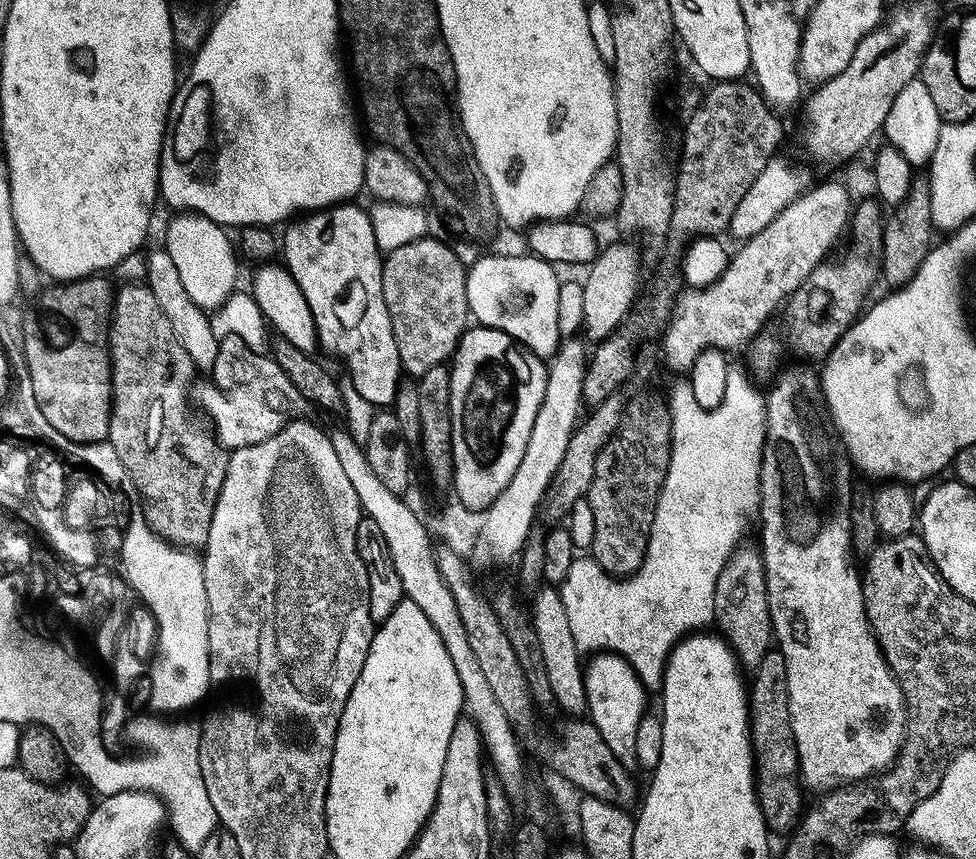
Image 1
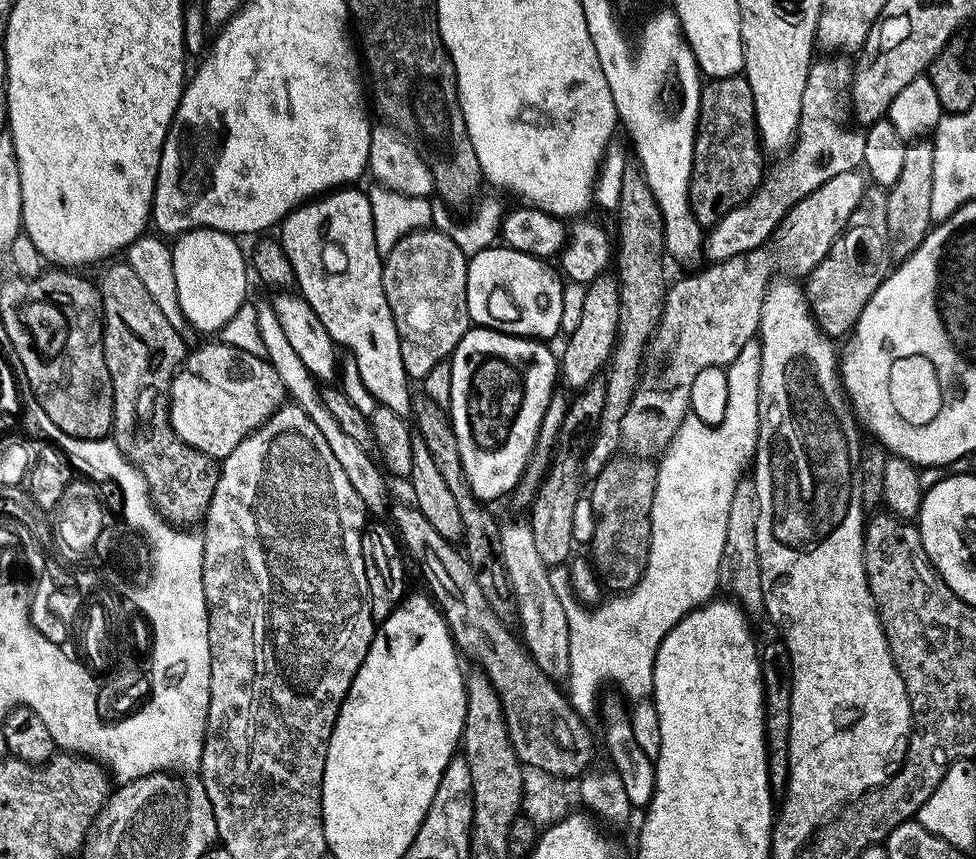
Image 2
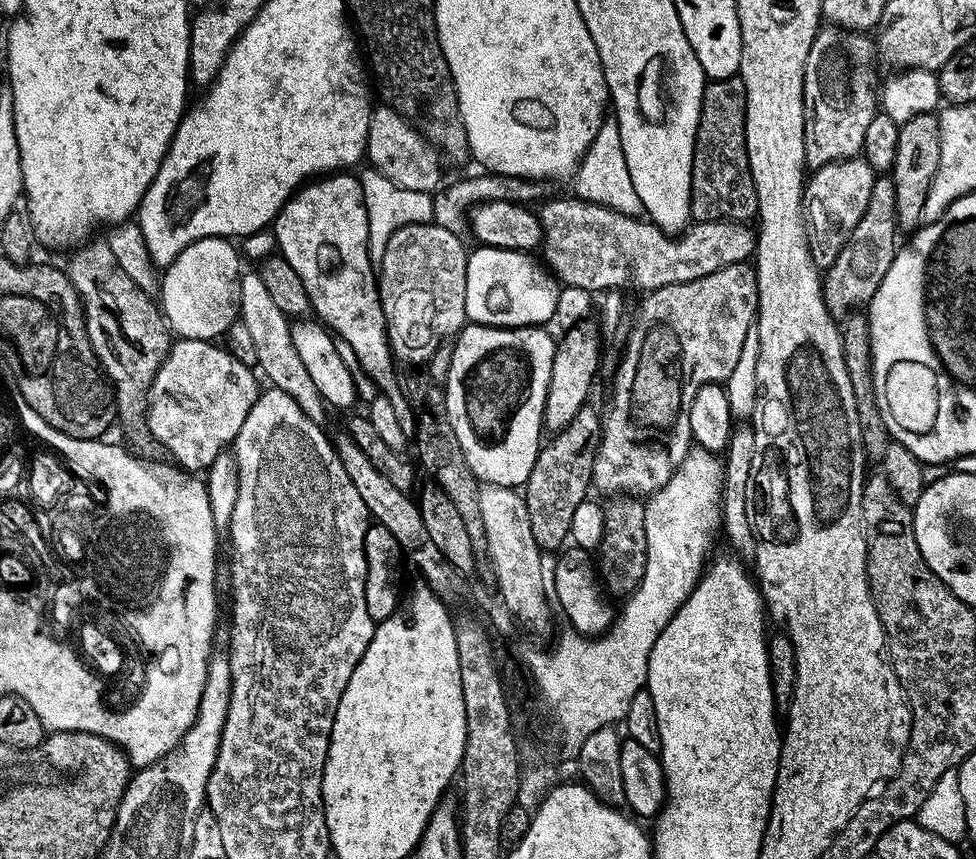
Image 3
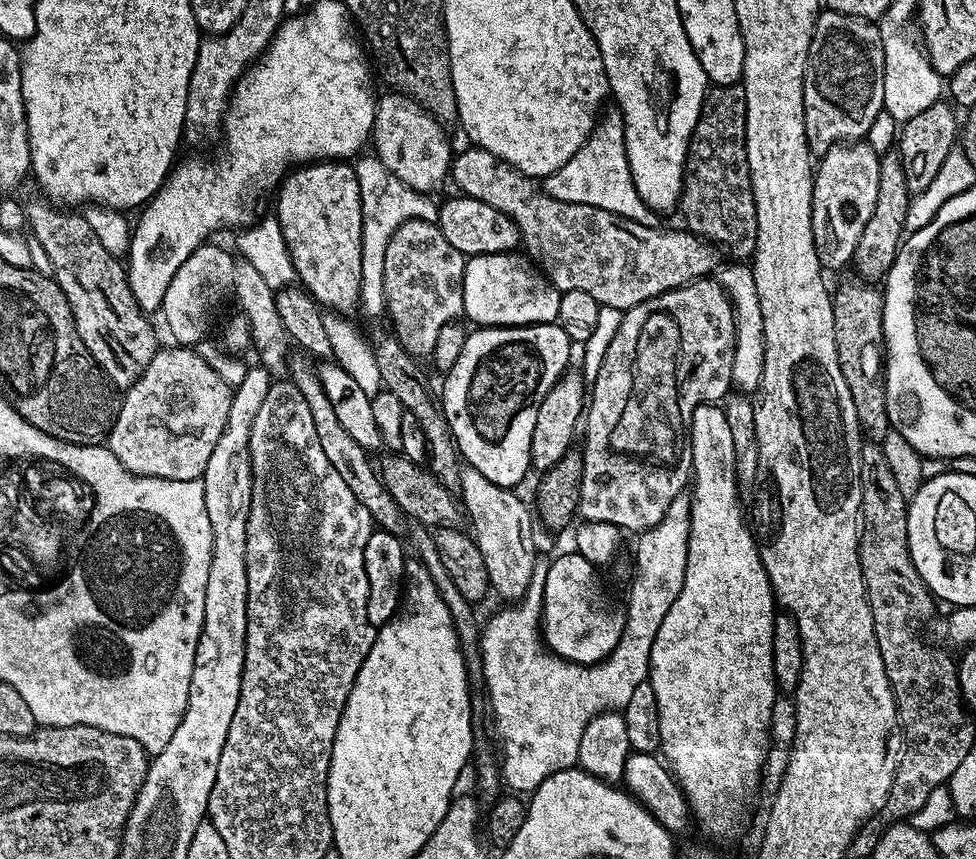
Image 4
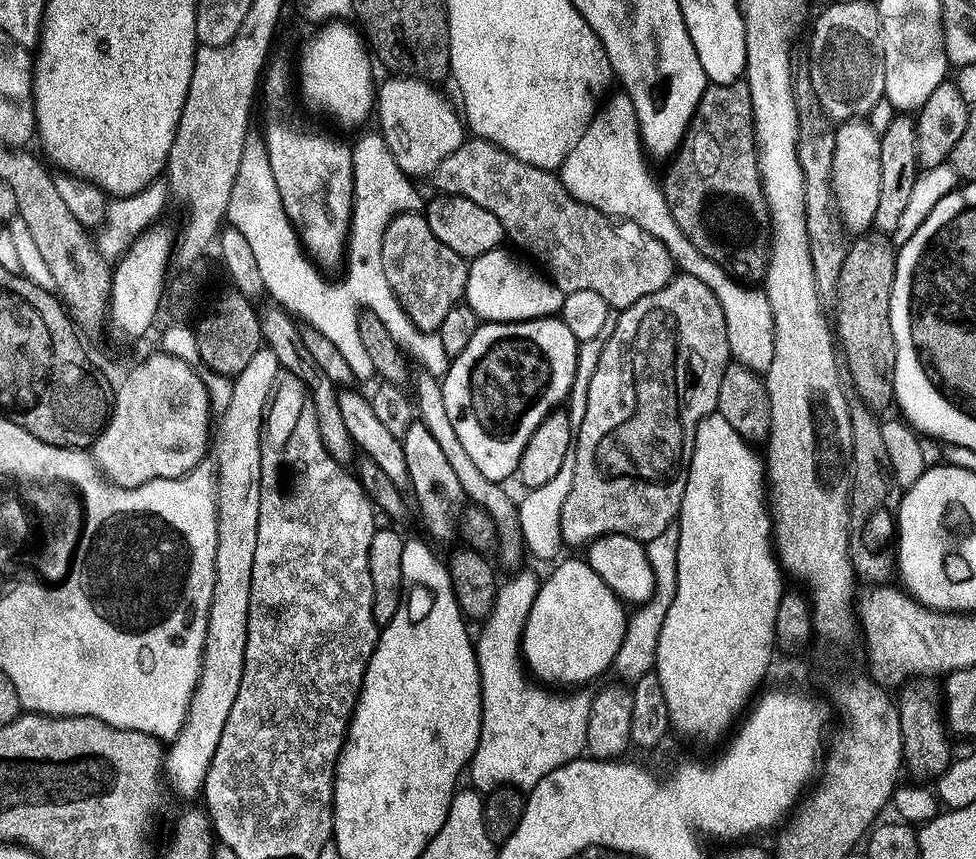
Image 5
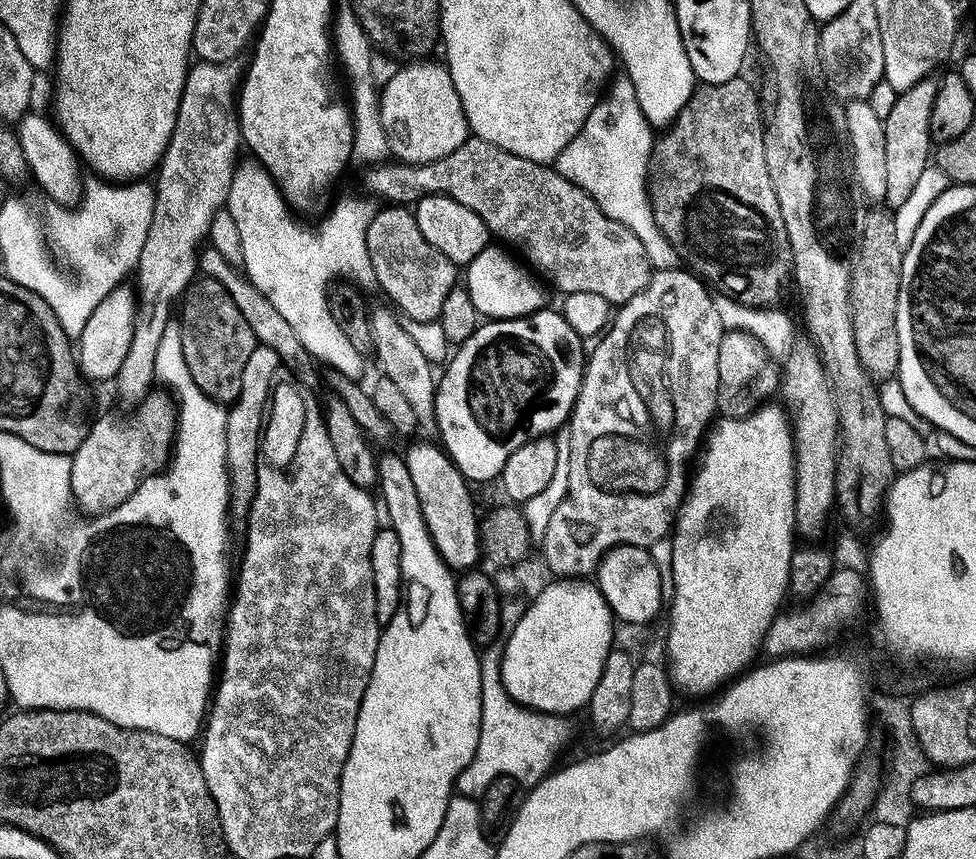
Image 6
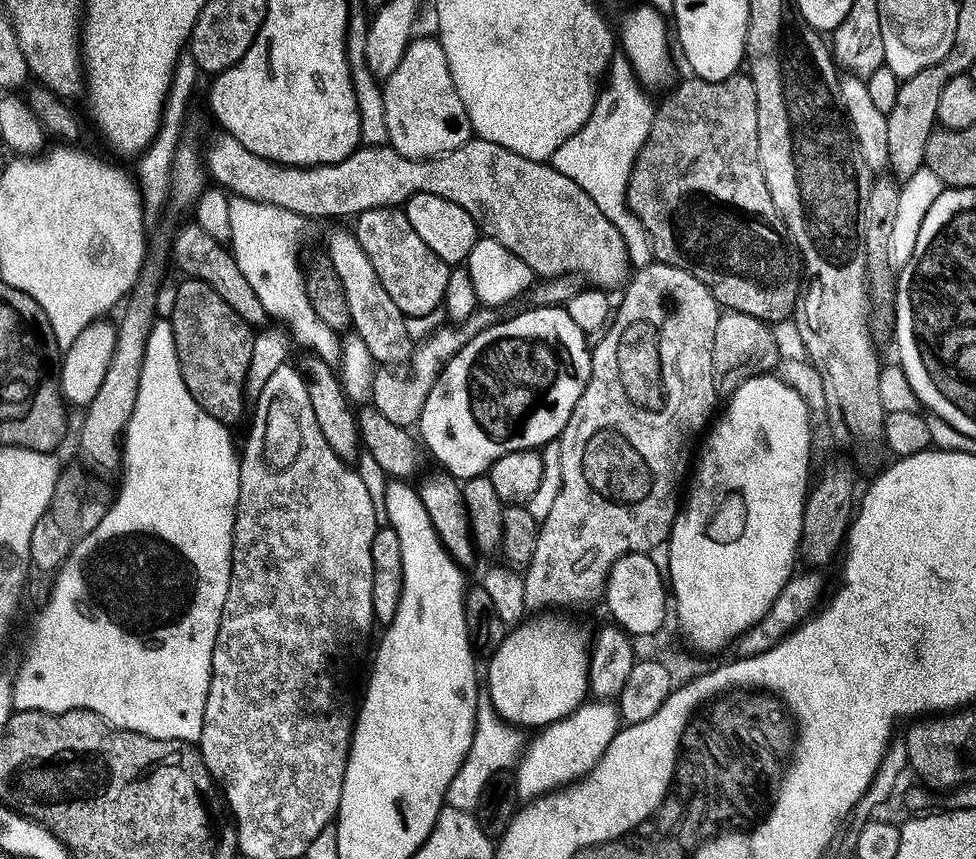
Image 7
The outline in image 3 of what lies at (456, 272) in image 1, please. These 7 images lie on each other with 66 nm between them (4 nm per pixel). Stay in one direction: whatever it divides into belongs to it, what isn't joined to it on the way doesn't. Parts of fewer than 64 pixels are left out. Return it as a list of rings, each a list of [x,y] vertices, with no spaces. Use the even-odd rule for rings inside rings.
[[[430,223],[402,226],[402,230],[394,230],[390,242],[386,242],[384,256],[378,262],[378,287],[380,305],[384,311],[384,326],[388,329],[388,345],[397,361],[405,360],[408,364],[427,365],[438,346],[455,337],[469,319],[470,306],[466,302],[466,266],[469,249],[464,248],[462,240],[450,230]]]

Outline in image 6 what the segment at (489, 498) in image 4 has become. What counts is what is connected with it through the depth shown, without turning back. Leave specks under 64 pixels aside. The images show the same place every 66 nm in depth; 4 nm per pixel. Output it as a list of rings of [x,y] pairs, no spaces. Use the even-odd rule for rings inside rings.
[[[391,307],[388,308],[376,308],[368,312],[368,325],[372,339],[371,355],[376,356],[377,366],[384,371],[381,373],[387,380],[394,382],[394,386],[398,386],[398,391],[406,397],[406,402],[410,402],[417,425],[421,429],[435,429],[437,373],[432,373],[435,372],[434,366],[426,358],[426,354],[422,354],[422,350],[418,350],[407,327],[403,323],[400,325],[396,318],[397,313]]]

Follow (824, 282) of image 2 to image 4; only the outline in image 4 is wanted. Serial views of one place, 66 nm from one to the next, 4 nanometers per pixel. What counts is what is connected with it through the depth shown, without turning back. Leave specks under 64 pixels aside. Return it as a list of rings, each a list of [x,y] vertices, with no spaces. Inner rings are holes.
[[[891,150],[880,156],[880,177],[878,178],[878,199],[874,202],[874,214],[866,222],[862,236],[858,238],[854,265],[861,277],[869,282],[883,279],[892,264],[896,261],[896,254],[900,251],[902,237],[905,235],[904,223],[908,217],[910,193],[906,186],[906,174],[900,161],[899,151]]]

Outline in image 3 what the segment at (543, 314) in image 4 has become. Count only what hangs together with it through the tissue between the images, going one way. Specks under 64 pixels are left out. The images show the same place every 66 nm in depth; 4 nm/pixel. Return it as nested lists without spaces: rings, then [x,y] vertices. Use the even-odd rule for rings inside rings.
[[[477,247],[468,253],[466,266],[466,302],[469,306],[488,304],[488,317],[486,323],[489,328],[530,328],[547,325],[549,318],[558,306],[558,294],[561,285],[555,275],[539,259],[531,260],[527,252],[518,252],[514,249]]]

